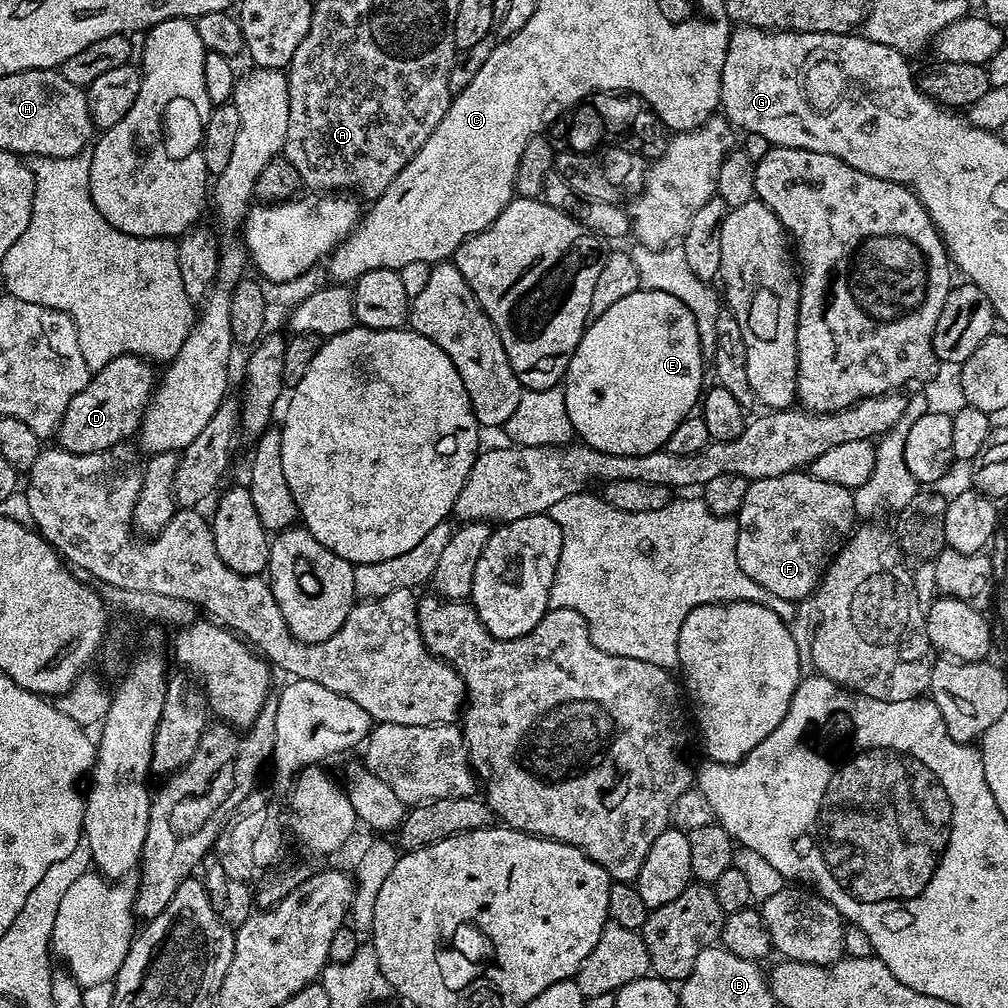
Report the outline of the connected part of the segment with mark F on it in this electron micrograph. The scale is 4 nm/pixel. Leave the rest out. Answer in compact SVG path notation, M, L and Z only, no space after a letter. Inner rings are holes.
M807 471L787 472L778 478L762 478L749 483L738 513L736 557L746 578L754 578L768 596L801 602L812 596L837 552L857 527L853 489L834 482L822 482Z

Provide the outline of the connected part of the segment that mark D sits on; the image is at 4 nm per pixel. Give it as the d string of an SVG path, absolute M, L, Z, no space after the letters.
M119 356L89 379L87 386L66 406L62 422L56 428L55 443L74 454L98 454L115 449L123 436L137 431L144 410L154 391L153 365L139 356Z

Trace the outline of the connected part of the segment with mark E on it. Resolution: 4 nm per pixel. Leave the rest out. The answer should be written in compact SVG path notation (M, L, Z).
M647 290L626 294L622 302L614 302L606 314L595 317L585 327L570 358L562 387L572 431L584 439L581 441L587 447L606 454L637 456L659 452L667 445L670 434L674 434L678 422L693 415L692 407L701 403L704 368L706 372L706 357L700 348L694 314L678 298Z

